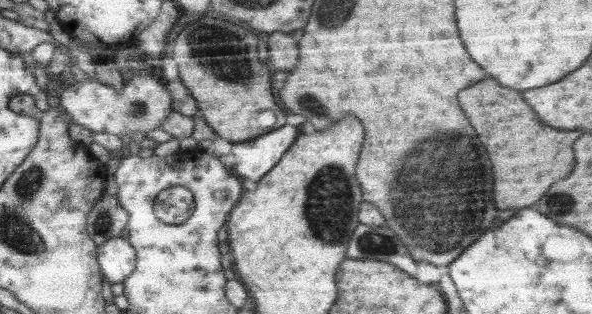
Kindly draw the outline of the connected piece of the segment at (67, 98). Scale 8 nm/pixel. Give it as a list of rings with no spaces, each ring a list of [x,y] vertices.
[[[57,44],[47,74],[53,75],[59,84],[61,108],[74,120],[75,123],[92,132],[107,132],[121,136],[132,136],[134,132],[141,132],[146,136],[151,130],[158,128],[165,118],[173,111],[173,100],[170,92],[163,90],[163,84],[150,75],[138,74],[124,82],[121,90],[103,84],[103,92],[77,92],[77,85],[63,86],[58,79],[60,73],[69,70],[74,63],[67,48]]]

